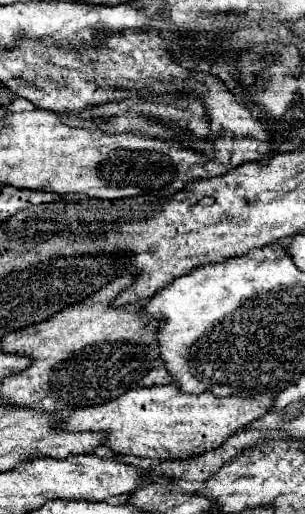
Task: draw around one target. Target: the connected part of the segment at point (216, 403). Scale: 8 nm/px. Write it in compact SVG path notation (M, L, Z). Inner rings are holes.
M170 385L158 387L138 387L126 391L122 397L94 405L88 409L78 409L66 419L60 419L56 431L82 433L94 431L104 433L102 445L114 455L136 455L150 459L190 459L206 451L212 451L224 443L238 429L246 427L250 421L260 419L272 403L270 395L256 397L214 397L204 395L186 395Z

